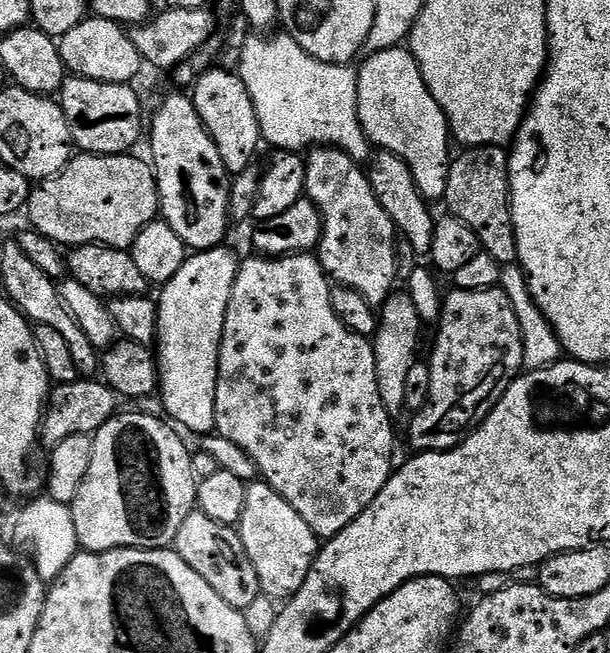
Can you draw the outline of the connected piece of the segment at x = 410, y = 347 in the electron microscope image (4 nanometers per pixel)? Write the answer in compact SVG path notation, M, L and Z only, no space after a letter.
M400 290L389 296L387 302L379 309L376 335L371 337L374 370L378 370L378 394L382 394L382 406L386 406L389 416L393 418L399 417L399 412L405 411L406 377L410 366L417 359L420 328L422 329L420 315L407 291Z

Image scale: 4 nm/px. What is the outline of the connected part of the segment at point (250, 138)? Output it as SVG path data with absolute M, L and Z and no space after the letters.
M209 67L197 75L194 87L190 92L192 105L198 110L214 146L218 146L218 154L222 154L222 162L230 174L235 174L253 167L256 151L262 148L262 137L258 126L258 116L254 114L254 102L250 102L250 90L242 82L242 78L235 72L227 72L224 68Z

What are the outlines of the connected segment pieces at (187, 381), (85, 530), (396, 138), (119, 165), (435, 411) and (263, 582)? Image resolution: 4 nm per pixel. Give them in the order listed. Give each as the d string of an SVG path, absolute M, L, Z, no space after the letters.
M228 246L209 248L206 252L196 252L184 261L182 270L174 274L159 289L156 309L156 344L158 345L158 396L164 399L164 408L173 416L181 429L208 434L216 427L214 402L218 382L218 362L220 361L220 335L226 322L226 310L230 294L234 290L234 278L241 261L236 260Z
M121 411L119 414L113 416L111 420L107 420L92 436L94 454L90 458L90 470L86 474L82 486L78 486L78 494L74 498L74 502L70 505L72 521L74 522L74 534L78 534L80 547L86 552L109 552L115 548L149 549L169 547L175 541L182 522L186 522L188 515L196 508L198 481L192 469L192 452L190 448L184 445L183 438L179 436L181 433L171 423L168 423L169 425L163 424L156 416L147 416L144 412L123 412Z
M402 46L387 48L385 51L371 53L367 58L368 60L357 69L358 114L363 132L368 136L371 145L378 147L381 151L398 154L407 162L415 184L424 199L430 202L441 201L446 192L449 166L452 161L452 153L450 154L452 140L445 112L430 94L417 60L413 58L409 49Z
M76 154L69 160L68 165L57 174L51 176L49 180L41 180L33 187L32 194L28 198L26 217L33 229L42 233L46 238L50 238L57 246L65 246L69 249L76 248L80 244L105 244L108 248L131 249L134 238L144 229L151 220L157 219L160 210L160 195L156 185L156 174L152 171L152 165L147 159L139 160L136 154L125 154L123 156L93 156L91 154Z
M499 286L486 290L456 288L449 296L447 293L440 306L436 330L432 360L427 361L430 370L430 398L421 412L411 417L412 425L408 428L408 440L416 447L417 453L448 452L459 446L496 409L496 403L504 397L506 390L521 375L524 367L523 338L518 317L510 298Z
M259 478L247 485L238 531L248 560L254 566L254 574L258 574L263 595L284 602L302 590L302 582L306 582L306 574L310 574L310 566L314 566L314 558L322 544L314 530L306 526L302 514L298 514L278 490Z

